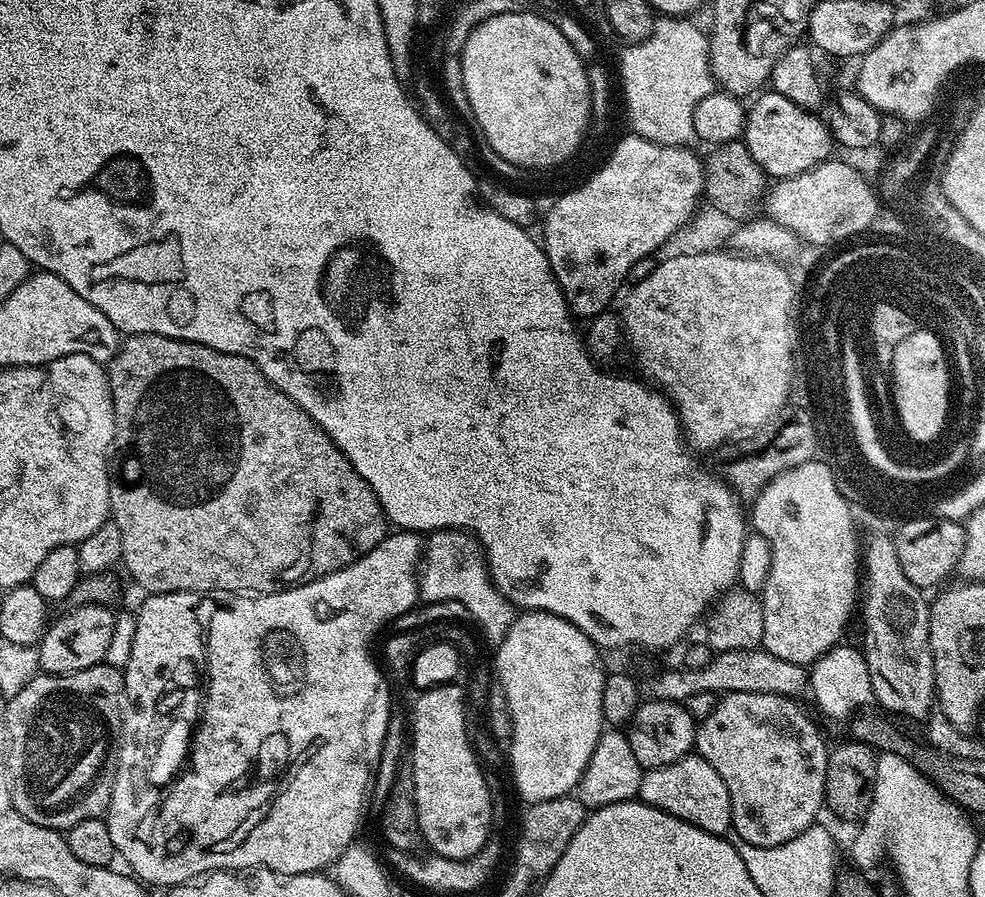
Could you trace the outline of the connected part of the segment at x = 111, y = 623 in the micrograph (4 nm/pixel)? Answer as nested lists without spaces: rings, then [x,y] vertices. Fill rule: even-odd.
[[[76,604],[65,616],[56,621],[53,619],[38,643],[39,671],[50,676],[65,676],[105,663],[104,655],[106,650],[110,650],[110,638],[114,638],[117,618],[117,613],[112,610],[106,604]]]

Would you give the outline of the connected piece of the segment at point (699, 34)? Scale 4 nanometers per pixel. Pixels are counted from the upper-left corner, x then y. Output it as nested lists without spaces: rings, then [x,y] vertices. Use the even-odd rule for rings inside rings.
[[[657,17],[652,33],[636,44],[625,45],[620,56],[620,74],[628,120],[639,139],[652,141],[660,147],[691,147],[697,143],[694,133],[694,108],[715,89],[709,66],[709,35],[683,17]]]

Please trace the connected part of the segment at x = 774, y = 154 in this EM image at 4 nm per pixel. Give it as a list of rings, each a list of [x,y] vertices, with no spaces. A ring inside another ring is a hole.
[[[773,90],[763,92],[755,97],[752,108],[750,104],[747,109],[742,139],[746,150],[750,150],[750,158],[762,166],[765,176],[773,181],[785,180],[815,168],[833,155],[832,133],[816,112],[808,112]]]

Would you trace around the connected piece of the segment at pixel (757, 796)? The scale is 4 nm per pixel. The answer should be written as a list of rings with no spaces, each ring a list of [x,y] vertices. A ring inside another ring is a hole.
[[[730,692],[721,695],[714,710],[699,721],[695,751],[726,782],[732,807],[732,828],[756,847],[776,847],[798,838],[808,827],[815,825],[820,808],[825,807],[824,787],[829,745],[824,745],[816,724],[796,705],[791,696]]]

